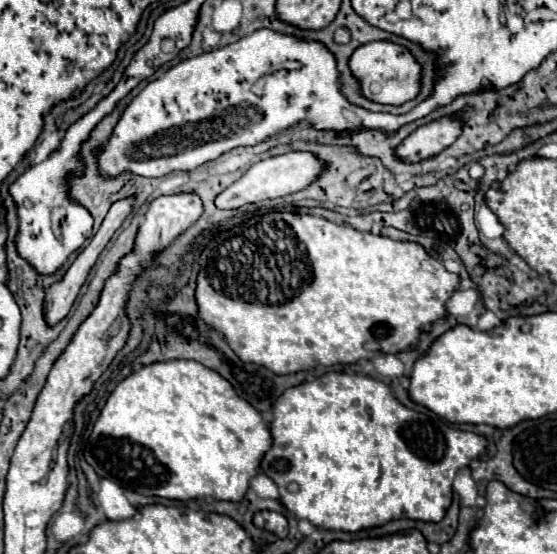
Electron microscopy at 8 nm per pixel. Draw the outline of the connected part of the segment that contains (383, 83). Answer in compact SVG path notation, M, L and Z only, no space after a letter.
M368 42L356 48L356 78L362 84L364 96L380 104L404 104L406 100L416 98L416 94L420 92L420 64L412 58L412 54L406 48L392 42Z

